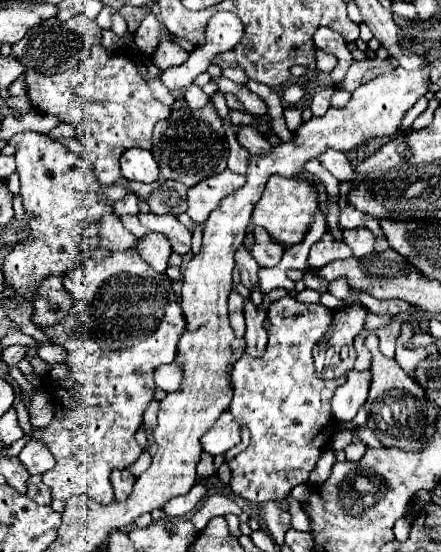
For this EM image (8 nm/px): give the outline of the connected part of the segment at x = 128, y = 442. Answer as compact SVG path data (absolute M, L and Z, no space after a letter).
M132 251L118 253L118 265L110 261L88 261L86 265L66 273L62 285L72 297L72 307L68 315L60 321L62 331L54 331L54 325L42 327L52 343L60 345L68 353L64 361L68 365L68 377L64 377L62 381L46 379L46 389L62 407L62 415L52 419L48 427L34 429L32 433L32 437L44 443L56 459L56 465L42 475L42 483L52 489L54 499L66 501L72 495L84 493L98 503L112 503L114 491L110 485L110 473L114 469L130 467L140 457L142 449L136 443L134 433L142 425L142 413L154 397L156 385L152 375L158 365L174 361L178 339L184 333L182 309L178 307L170 283L172 281L164 273L154 271Z

